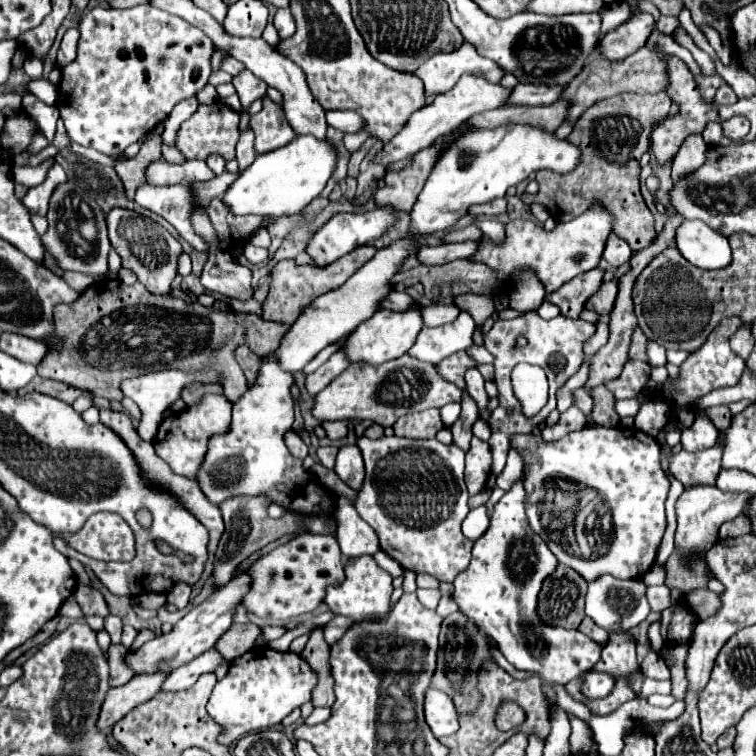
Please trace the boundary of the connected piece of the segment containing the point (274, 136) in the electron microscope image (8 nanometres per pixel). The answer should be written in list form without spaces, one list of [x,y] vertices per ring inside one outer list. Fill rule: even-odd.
[[[267,95],[263,97],[263,109],[249,121],[255,133],[255,151],[267,153],[283,147],[295,137],[295,131],[285,119],[283,105],[273,103]]]

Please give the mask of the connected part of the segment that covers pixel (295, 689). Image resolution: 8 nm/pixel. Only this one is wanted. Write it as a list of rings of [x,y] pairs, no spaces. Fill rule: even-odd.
[[[257,647],[237,657],[225,679],[221,679],[207,703],[207,711],[217,725],[223,727],[219,743],[231,745],[249,731],[279,725],[293,709],[311,701],[311,691],[317,685],[317,675],[307,661],[295,653],[279,653],[271,647]]]

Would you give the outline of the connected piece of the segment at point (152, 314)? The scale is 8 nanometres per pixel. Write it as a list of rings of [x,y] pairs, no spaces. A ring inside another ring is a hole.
[[[103,279],[103,281],[95,283],[95,285],[91,285],[89,289],[85,289],[85,291],[79,295],[79,299],[77,299],[77,301],[73,301],[73,303],[69,303],[69,305],[57,305],[57,307],[55,307],[55,333],[57,333],[55,337],[57,337],[57,339],[61,339],[61,349],[59,349],[59,351],[53,351],[53,347],[49,347],[47,355],[45,355],[45,357],[43,357],[43,361],[37,365],[39,377],[45,377],[45,379],[55,379],[55,381],[67,383],[67,385],[71,385],[71,387],[77,387],[77,389],[81,389],[81,391],[89,391],[91,395],[97,395],[97,397],[105,397],[105,399],[111,399],[111,401],[121,401],[121,397],[123,397],[123,395],[121,395],[121,389],[119,389],[119,385],[121,385],[121,379],[129,379],[129,377],[137,377],[137,375],[143,375],[143,373],[149,373],[149,371],[157,371],[159,367],[163,367],[163,369],[183,369],[183,371],[191,371],[191,369],[197,369],[197,367],[211,365],[211,367],[221,367],[221,373],[223,373],[223,379],[225,379],[222,385],[224,395],[227,395],[227,399],[229,399],[231,403],[235,403],[235,401],[237,401],[237,399],[239,399],[239,397],[241,397],[241,395],[243,395],[243,393],[245,393],[249,387],[242,369],[235,360],[235,347],[237,347],[237,345],[249,345],[249,347],[251,347],[255,353],[259,353],[259,355],[269,355],[269,351],[275,351],[275,349],[279,347],[279,343],[281,343],[283,335],[285,335],[285,333],[289,331],[289,327],[291,327],[291,325],[287,325],[287,323],[273,323],[273,321],[265,321],[263,317],[259,317],[259,315],[253,315],[253,313],[235,313],[231,307],[227,307],[227,305],[225,305],[225,303],[221,303],[221,301],[215,301],[215,305],[211,305],[211,307],[203,307],[203,305],[199,305],[199,303],[183,303],[181,299],[177,299],[177,301],[175,301],[175,299],[167,299],[167,303],[163,303],[163,301],[161,301],[161,303],[155,303],[155,297],[153,297],[153,299],[151,299],[151,297],[153,297],[153,295],[149,295],[149,291],[145,291],[145,287],[141,287],[141,283],[135,283],[135,285],[125,285],[125,283],[117,281],[117,279]],[[137,343],[141,343],[141,345],[147,345],[147,347],[145,347],[145,351],[133,351],[133,347],[137,347]]]

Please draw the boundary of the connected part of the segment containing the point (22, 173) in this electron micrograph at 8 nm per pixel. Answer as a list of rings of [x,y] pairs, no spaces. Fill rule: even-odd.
[[[47,159],[45,163],[41,163],[39,167],[21,167],[21,169],[11,169],[11,177],[15,185],[23,185],[23,187],[35,187],[39,183],[45,181],[45,171],[49,169],[49,163],[53,163],[53,159]]]

